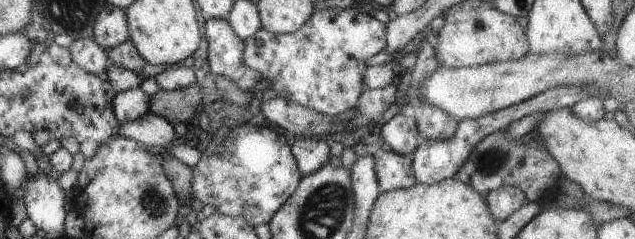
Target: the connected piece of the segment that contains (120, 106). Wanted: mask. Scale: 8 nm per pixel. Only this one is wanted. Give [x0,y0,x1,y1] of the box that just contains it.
[112,88,150,124]

